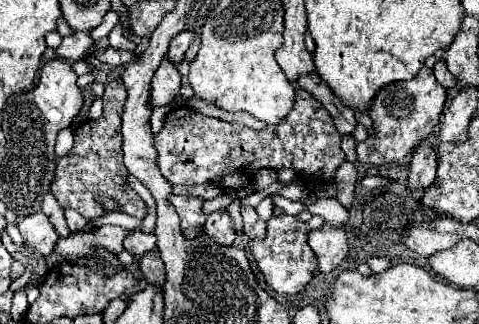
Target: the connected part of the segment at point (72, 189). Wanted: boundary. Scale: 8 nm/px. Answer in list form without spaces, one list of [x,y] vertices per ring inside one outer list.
[[[107,80],[105,94],[103,94],[103,114],[97,120],[85,120],[75,132],[75,144],[69,154],[57,160],[55,178],[51,184],[51,192],[61,204],[63,210],[73,208],[83,218],[95,220],[105,216],[107,210],[97,204],[97,196],[113,198],[119,202],[121,212],[139,218],[143,214],[143,200],[127,186],[127,170],[123,166],[123,152],[121,152],[121,114],[127,100],[127,90],[121,80]]]

